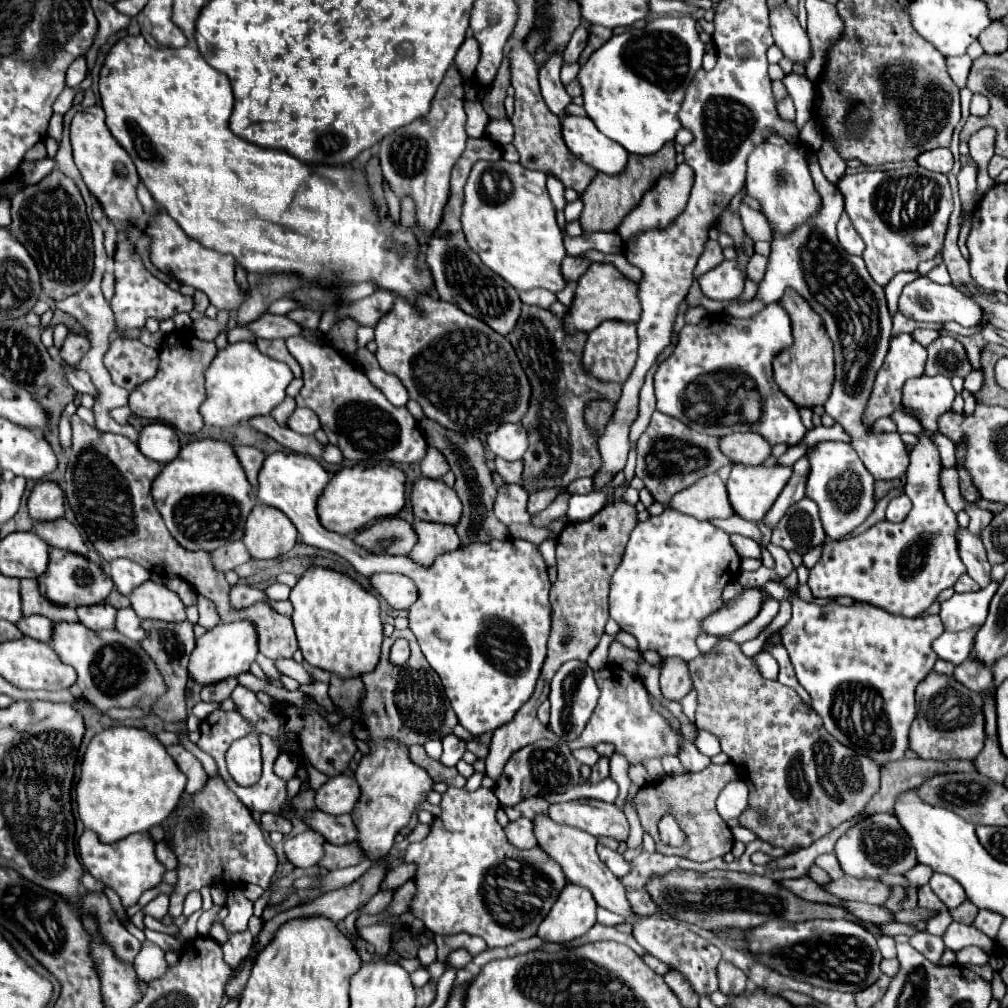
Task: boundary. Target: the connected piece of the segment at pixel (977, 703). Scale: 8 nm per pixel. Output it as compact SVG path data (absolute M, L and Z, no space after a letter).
M931 672L919 686L917 686L917 716L913 720L909 732L909 748L917 752L919 758L925 760L973 760L981 748L985 738L985 722L981 712L981 698L959 684L955 678L947 678L941 674Z

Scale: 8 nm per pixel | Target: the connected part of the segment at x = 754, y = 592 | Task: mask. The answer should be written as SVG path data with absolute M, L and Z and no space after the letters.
M763 588L743 590L739 596L729 600L723 608L719 608L719 612L711 614L703 622L703 632L707 632L707 634L729 634L729 632L745 626L747 622L751 622L759 614L765 594L767 592Z

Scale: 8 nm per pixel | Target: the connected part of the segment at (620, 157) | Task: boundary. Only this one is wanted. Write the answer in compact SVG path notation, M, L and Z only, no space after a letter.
M565 116L563 140L567 148L591 168L609 176L619 174L627 164L627 150L601 134L587 116Z

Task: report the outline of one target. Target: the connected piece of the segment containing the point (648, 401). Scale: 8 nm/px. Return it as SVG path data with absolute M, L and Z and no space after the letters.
M653 366L645 377L645 382L639 393L639 414L632 424L629 432L630 450L635 448L635 444L641 434L649 425L651 416L656 410L656 397L654 393L653 378L657 366Z

